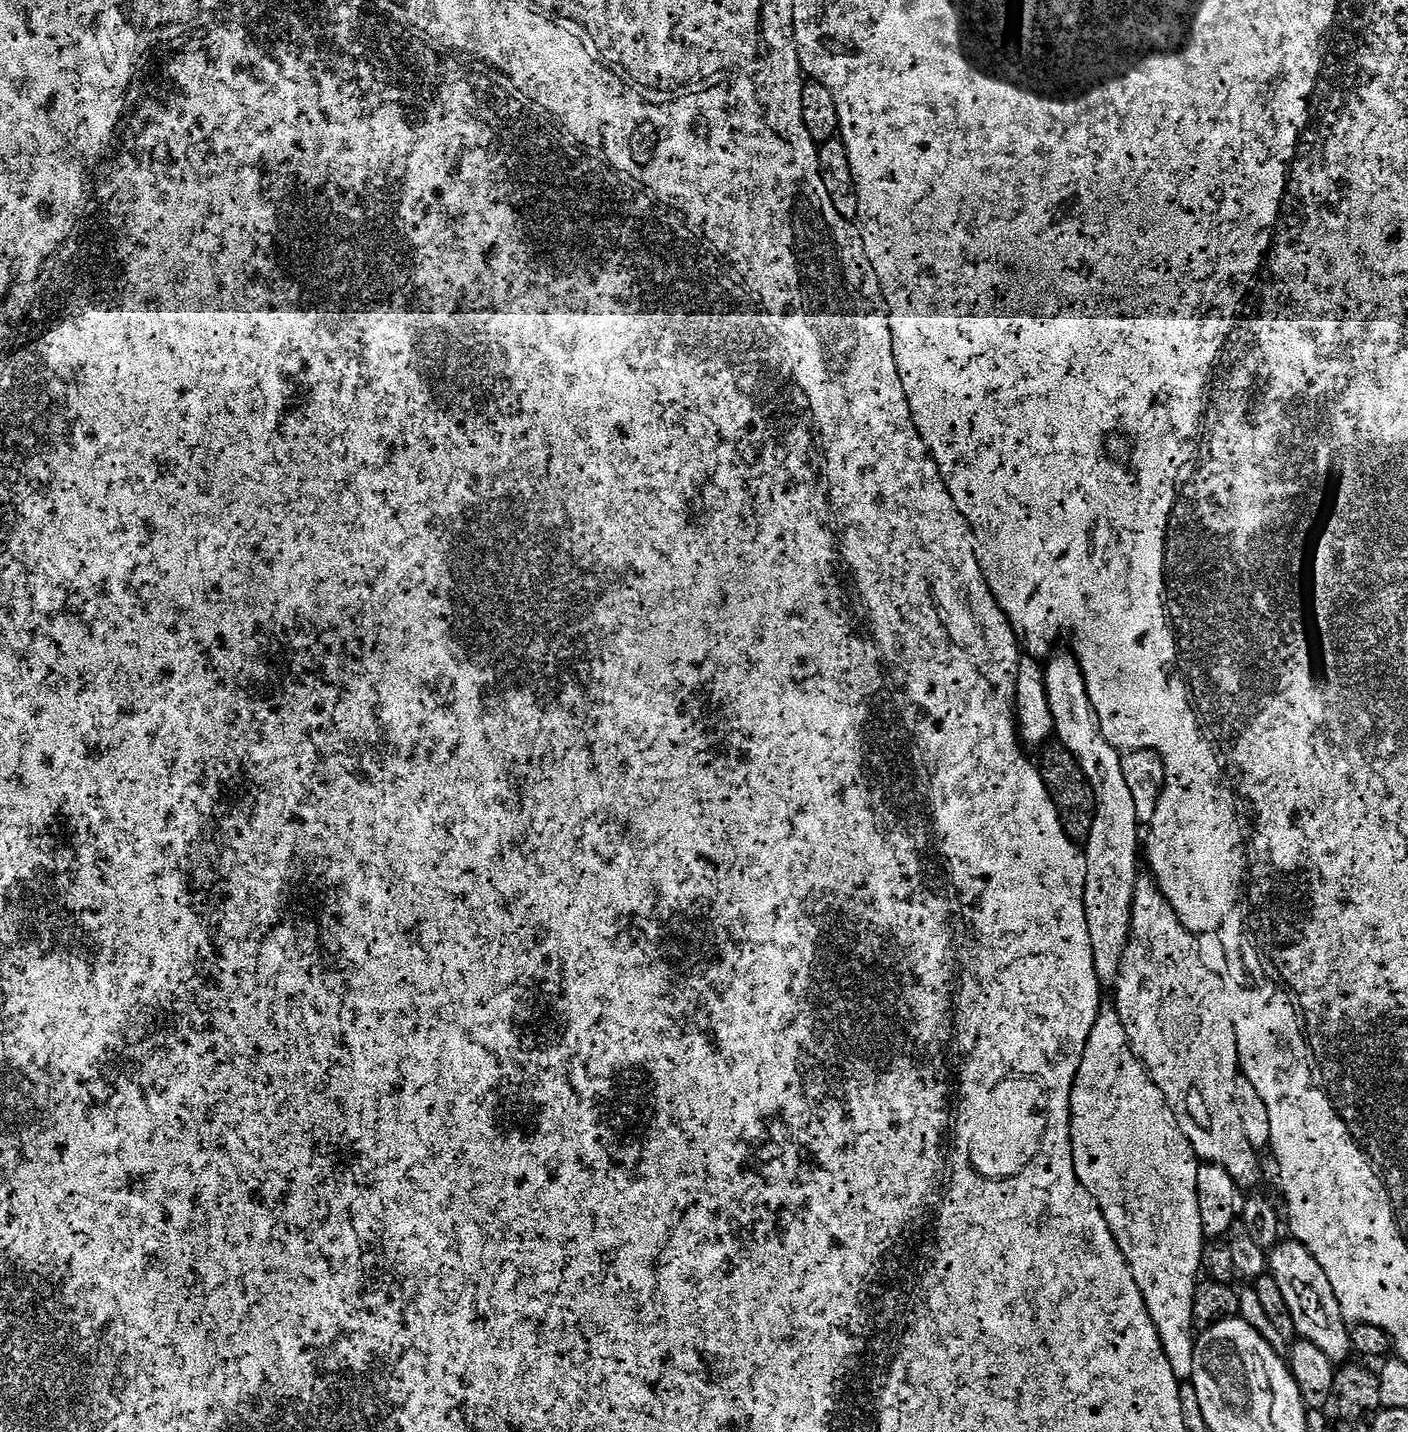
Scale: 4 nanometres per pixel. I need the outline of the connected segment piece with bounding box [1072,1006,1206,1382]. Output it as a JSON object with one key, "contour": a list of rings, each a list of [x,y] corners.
{"contour":[[[1112,1006],[1101,1007],[1100,1016],[1090,1030],[1086,1050],[1082,1054],[1082,1064],[1078,1066],[1078,1074],[1074,1078],[1074,1086],[1072,1087],[1072,1153],[1074,1154],[1074,1170],[1078,1174],[1078,1182],[1082,1186],[1086,1186],[1086,1190],[1094,1198],[1094,1202],[1098,1202],[1098,1206],[1118,1242],[1120,1252],[1124,1255],[1124,1260],[1134,1274],[1134,1282],[1138,1282],[1138,1290],[1142,1290],[1146,1310],[1158,1330],[1158,1338],[1162,1342],[1166,1362],[1170,1362],[1170,1370],[1174,1370],[1177,1380],[1181,1382],[1191,1381],[1194,1370],[1194,1350],[1196,1349],[1194,1331],[1192,1332],[1192,1328],[1194,1329],[1196,1324],[1194,1302],[1196,1301],[1196,1286],[1202,1276],[1202,1265],[1206,1251],[1202,1219],[1198,1212],[1198,1170],[1201,1161],[1198,1159],[1196,1151],[1190,1146],[1186,1134],[1182,1134],[1182,1130],[1178,1126],[1178,1118],[1174,1118],[1174,1110],[1166,1102],[1162,1090],[1158,1090],[1156,1083],[1148,1077],[1148,1071],[1144,1069],[1140,1059],[1133,1054],[1120,1016],[1115,1007]]]}

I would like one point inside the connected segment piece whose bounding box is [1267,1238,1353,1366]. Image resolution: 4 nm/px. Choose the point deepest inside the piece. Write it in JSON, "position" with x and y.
{"position":[1317,1317]}

